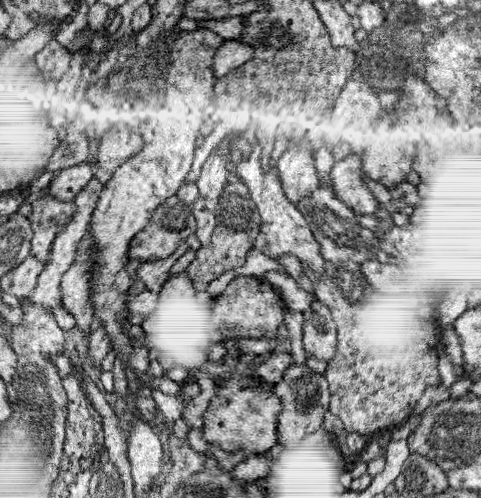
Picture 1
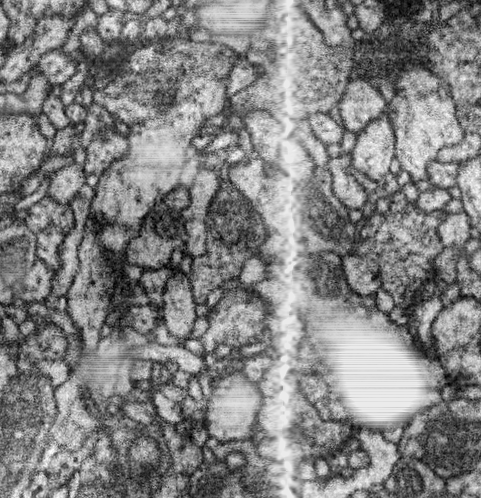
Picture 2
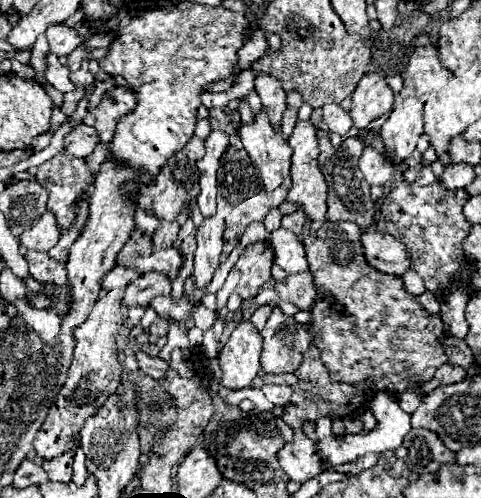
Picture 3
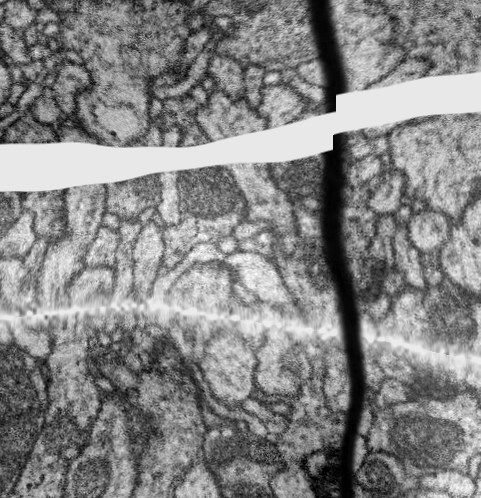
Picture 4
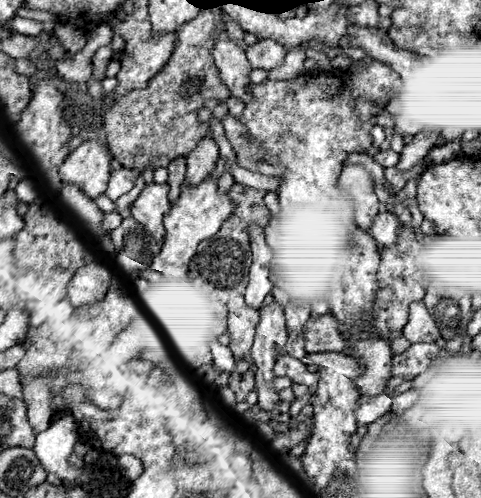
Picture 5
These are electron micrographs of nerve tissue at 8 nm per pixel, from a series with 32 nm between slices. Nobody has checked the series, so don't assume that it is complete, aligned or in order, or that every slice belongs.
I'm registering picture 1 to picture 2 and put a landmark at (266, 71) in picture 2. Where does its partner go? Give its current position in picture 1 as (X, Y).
(257, 53)

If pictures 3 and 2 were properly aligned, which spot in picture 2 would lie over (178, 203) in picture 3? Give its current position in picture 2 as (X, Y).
(163, 250)

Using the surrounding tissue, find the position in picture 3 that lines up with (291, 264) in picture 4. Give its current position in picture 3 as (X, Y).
(314, 239)

